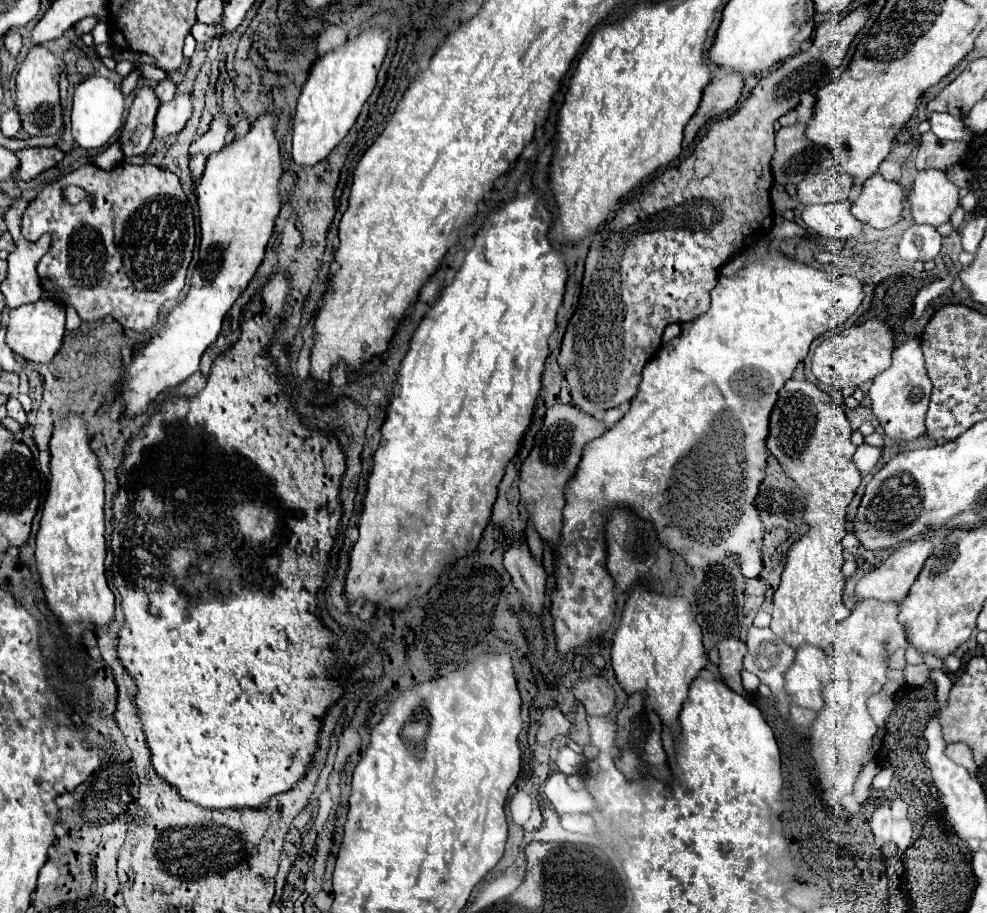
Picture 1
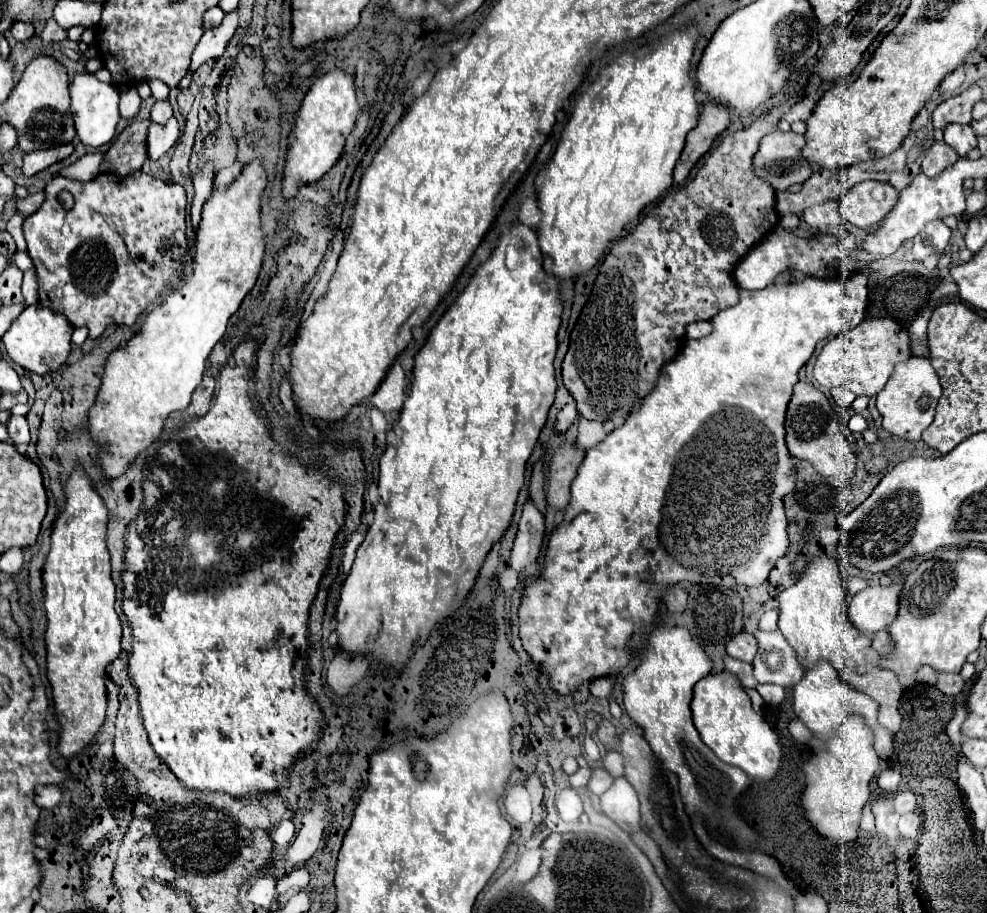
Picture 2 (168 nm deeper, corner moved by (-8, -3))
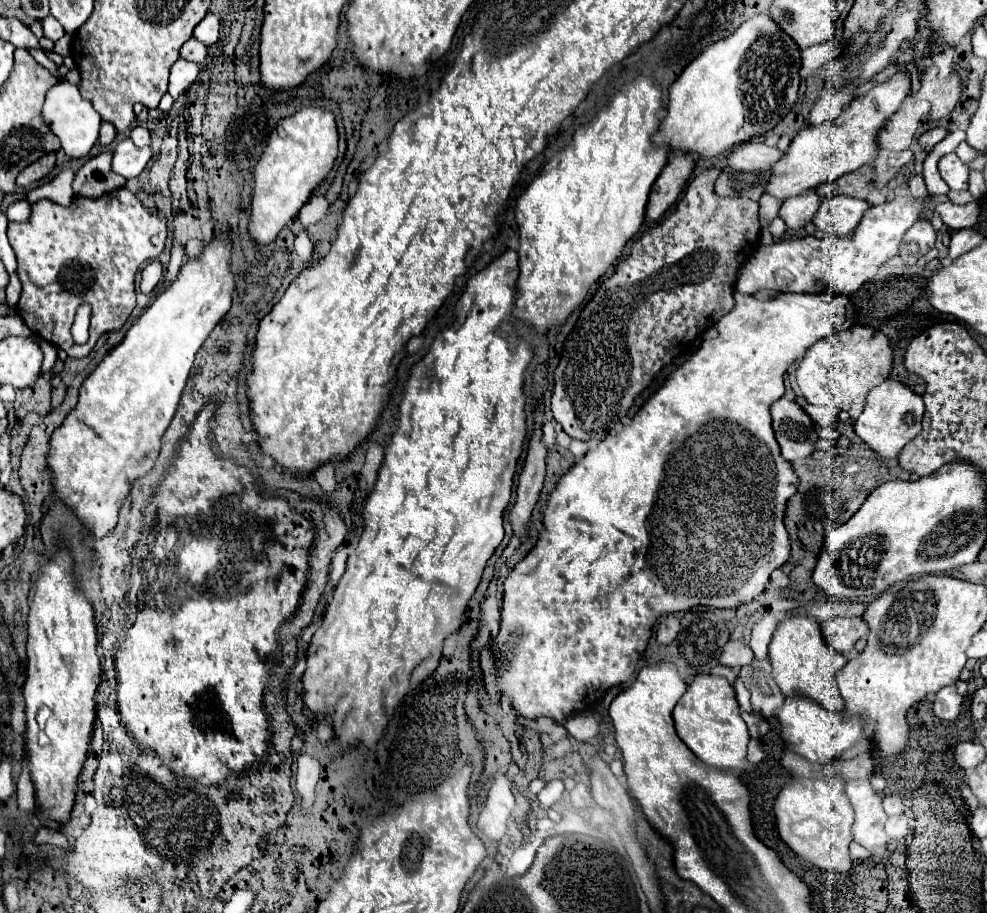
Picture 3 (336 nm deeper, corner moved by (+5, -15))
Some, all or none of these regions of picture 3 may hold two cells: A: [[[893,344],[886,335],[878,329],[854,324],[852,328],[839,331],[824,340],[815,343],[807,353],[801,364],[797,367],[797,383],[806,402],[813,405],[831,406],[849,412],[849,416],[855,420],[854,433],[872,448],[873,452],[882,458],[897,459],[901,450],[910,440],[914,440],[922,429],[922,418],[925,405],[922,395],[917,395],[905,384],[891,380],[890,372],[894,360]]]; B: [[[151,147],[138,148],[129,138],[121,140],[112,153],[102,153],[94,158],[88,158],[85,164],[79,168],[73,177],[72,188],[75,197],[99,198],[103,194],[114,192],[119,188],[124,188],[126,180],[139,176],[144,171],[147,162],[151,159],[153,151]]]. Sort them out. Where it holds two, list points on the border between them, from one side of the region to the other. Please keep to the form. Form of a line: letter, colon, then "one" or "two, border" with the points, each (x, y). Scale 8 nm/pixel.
A: two, border (889, 377), (876, 385), (867, 394), (864, 407), (855, 420)
B: two, border (112, 153), (112, 169), (126, 179)

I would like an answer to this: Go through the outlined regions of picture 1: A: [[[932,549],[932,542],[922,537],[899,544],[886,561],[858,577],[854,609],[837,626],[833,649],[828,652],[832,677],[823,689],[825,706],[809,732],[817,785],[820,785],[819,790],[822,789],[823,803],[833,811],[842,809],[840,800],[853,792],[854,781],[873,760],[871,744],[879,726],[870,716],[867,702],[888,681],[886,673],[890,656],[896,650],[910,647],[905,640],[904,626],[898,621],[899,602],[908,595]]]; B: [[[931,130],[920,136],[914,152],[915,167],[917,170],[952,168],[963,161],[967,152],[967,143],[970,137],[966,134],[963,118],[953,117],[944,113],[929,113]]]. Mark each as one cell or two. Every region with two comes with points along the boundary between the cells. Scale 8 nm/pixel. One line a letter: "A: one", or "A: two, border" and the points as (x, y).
A: two, border (855, 604), (865, 599), (877, 599), (898, 604)
B: two, border (931, 129), (939, 138), (964, 141), (966, 143)

